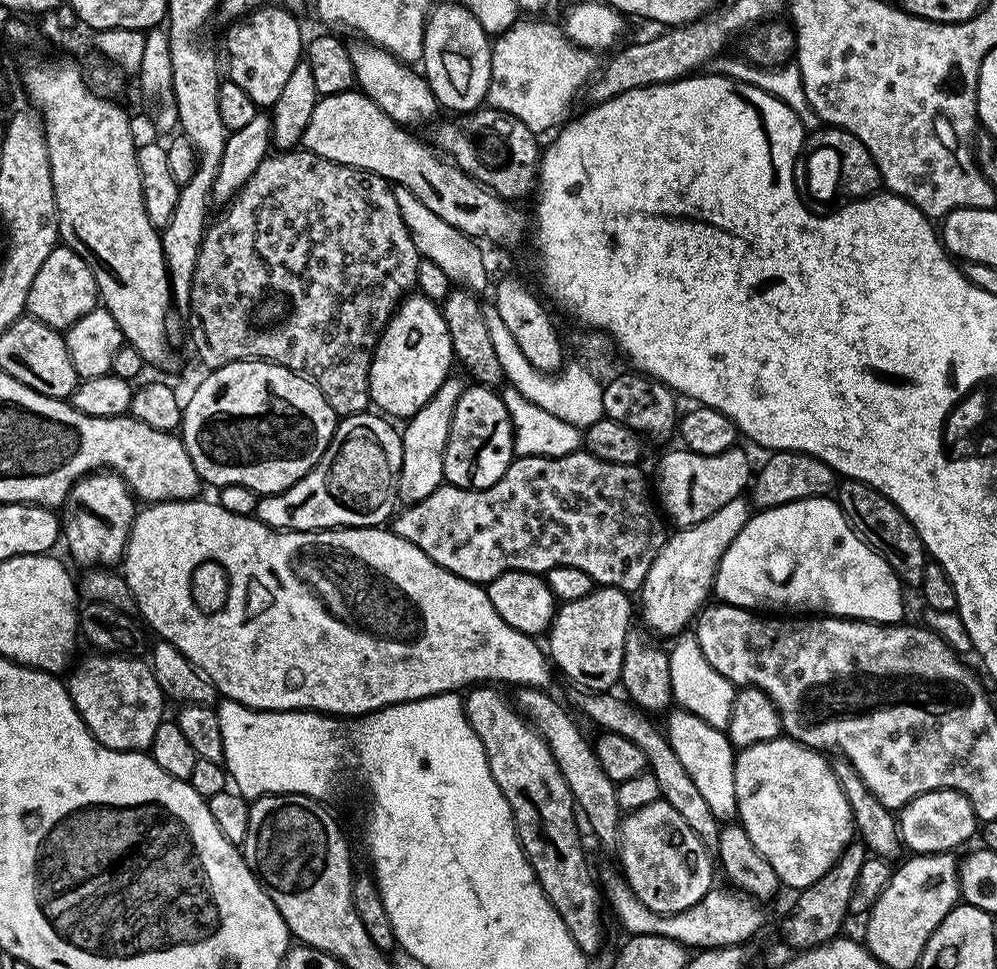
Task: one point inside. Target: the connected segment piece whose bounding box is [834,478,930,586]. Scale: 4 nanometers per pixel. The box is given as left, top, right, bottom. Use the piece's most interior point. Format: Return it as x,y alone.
872,515

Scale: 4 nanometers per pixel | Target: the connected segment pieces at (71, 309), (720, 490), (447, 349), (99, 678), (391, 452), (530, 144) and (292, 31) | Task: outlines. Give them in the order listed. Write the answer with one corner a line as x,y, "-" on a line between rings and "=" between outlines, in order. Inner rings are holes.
57,246
42,262
42,270
34,277
34,286
30,286
28,295
27,315
41,320
44,324
57,330
66,330
78,318
90,314
90,310
97,307
98,293
96,279
87,264
74,249
67,246
=
733,446
722,454
710,454
709,456
687,450
679,451
666,453
660,460
656,480
654,476
655,495
666,516
666,511
668,511
667,519
669,521
672,519
673,525
685,528
710,518
714,510
722,510
726,502
741,495
753,479
754,464
752,468
747,454
740,449
740,446
=
409,295
400,301
400,307
392,315
388,325
384,327
384,332
380,335
380,341
376,343
376,349
372,355
372,365
370,366
370,394
372,395
371,403
385,417
401,416
407,418
412,416
442,386
444,380
449,379
448,372
454,368
454,357
452,355
452,339
446,330
446,318
442,311
441,305
432,300
427,300
424,296
=
92,654
76,669
71,669
72,677
67,677
66,687
78,714
84,719
85,726
92,731
92,736
107,748
116,752
144,752
151,749
154,734
158,731
161,720
165,719
164,691
158,686
151,667
143,659
111,654
=
369,410
359,412
353,416
343,417
336,425
336,432
332,436
332,441
326,446
326,450
322,454
322,458
314,467
310,469
306,475
298,482
294,482
294,486
290,486
281,492
264,494
259,497
257,508
254,513
257,520
261,520
263,524
270,525
271,528
278,528
282,532
318,532
325,528
379,528
389,523
390,517
397,511
398,499
397,488
399,486
399,472
402,470
402,448
401,433
394,430
388,424
389,421
383,415
377,414
375,411
=
481,106
474,112
465,112
448,119
452,120
441,119
435,125
434,144
467,176
509,202
519,201
519,196
537,187
542,144
536,141
539,140
537,133
531,132
525,122
489,106
=
279,6
253,8
251,12
239,17
228,32
227,75
257,106
271,106
278,102
286,78
290,78
294,66
302,59
302,40
300,44
300,24
289,9

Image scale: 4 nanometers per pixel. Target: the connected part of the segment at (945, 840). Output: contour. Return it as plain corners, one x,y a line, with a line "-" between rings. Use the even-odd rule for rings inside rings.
939,788
926,794
918,794
899,809
898,827
903,847
909,853
929,856
935,852
951,853
956,850
952,848
966,843
975,832
977,835
978,821
970,802
961,792

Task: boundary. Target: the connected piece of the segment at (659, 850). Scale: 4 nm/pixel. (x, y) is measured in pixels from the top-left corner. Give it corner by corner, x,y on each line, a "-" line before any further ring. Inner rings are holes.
658,799
629,811
620,821
619,867
636,897
655,912
681,912
698,902
713,887
714,860
709,849
686,826
682,814

